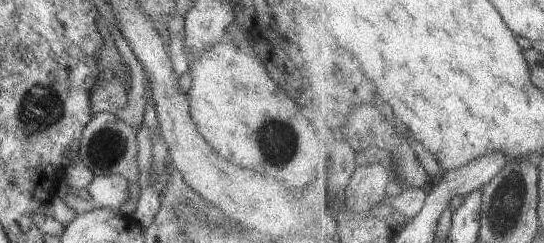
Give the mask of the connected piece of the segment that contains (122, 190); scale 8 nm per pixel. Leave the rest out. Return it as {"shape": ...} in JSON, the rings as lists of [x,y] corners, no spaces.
{"shape":[[[120,175],[93,176],[86,187],[92,202],[98,207],[118,210],[128,198],[128,181]]]}

